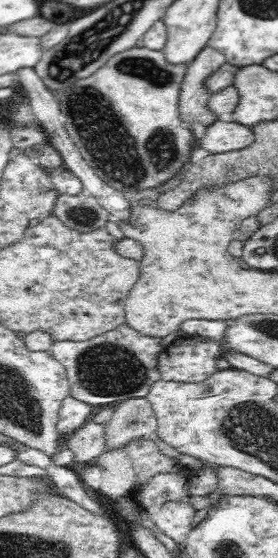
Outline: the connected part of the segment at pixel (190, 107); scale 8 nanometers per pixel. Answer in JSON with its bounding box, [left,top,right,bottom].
[178,46,225,126]

